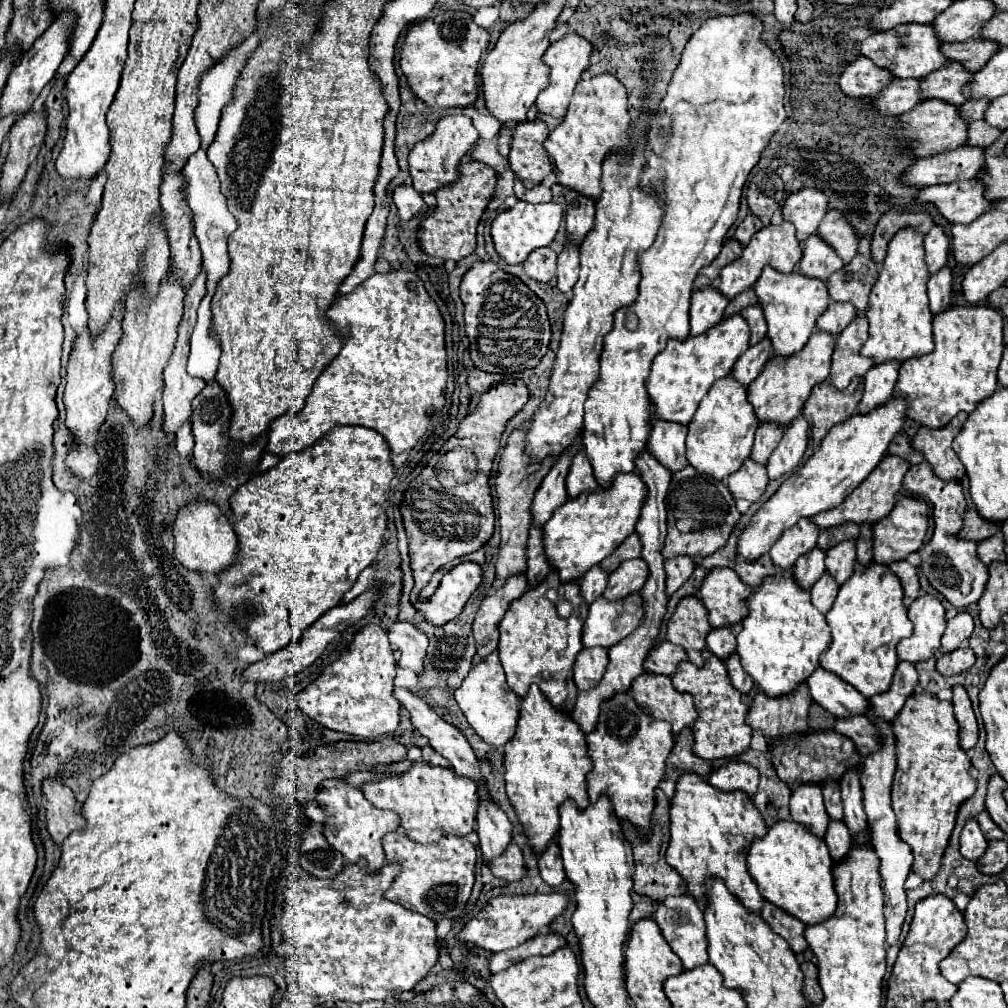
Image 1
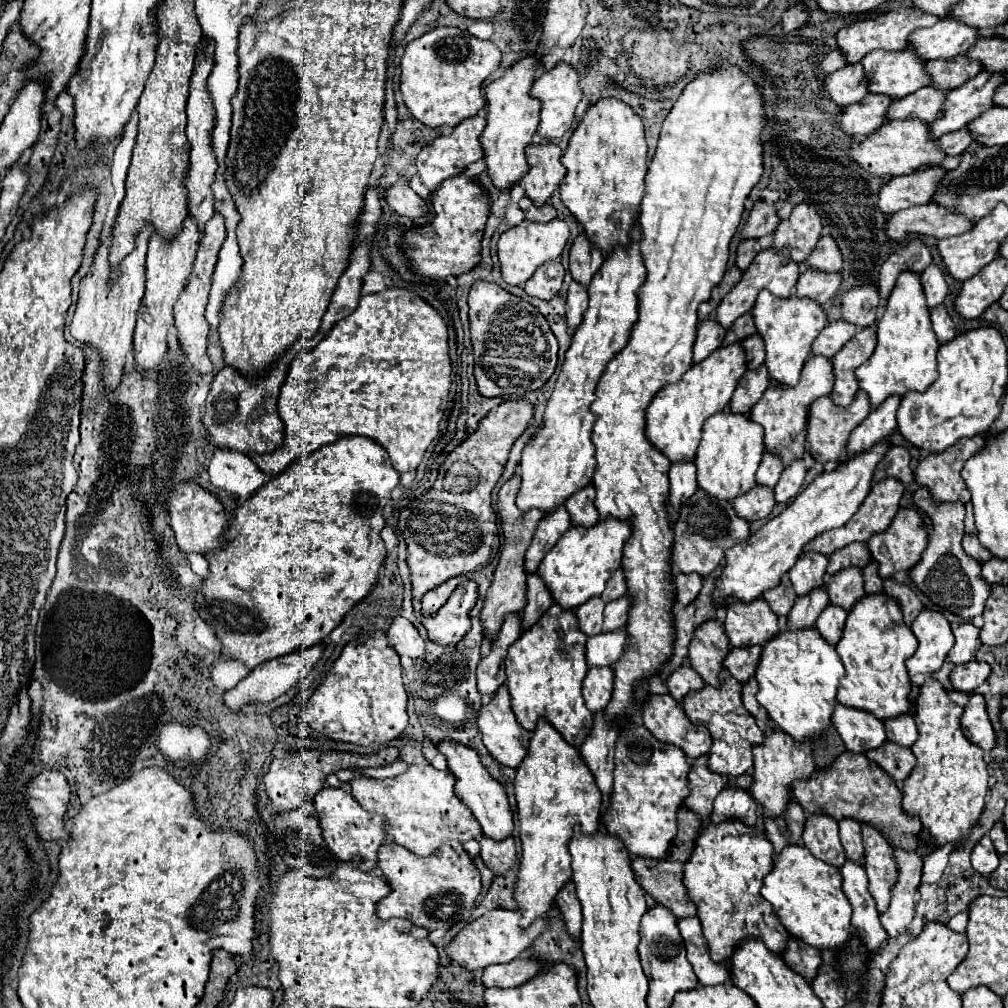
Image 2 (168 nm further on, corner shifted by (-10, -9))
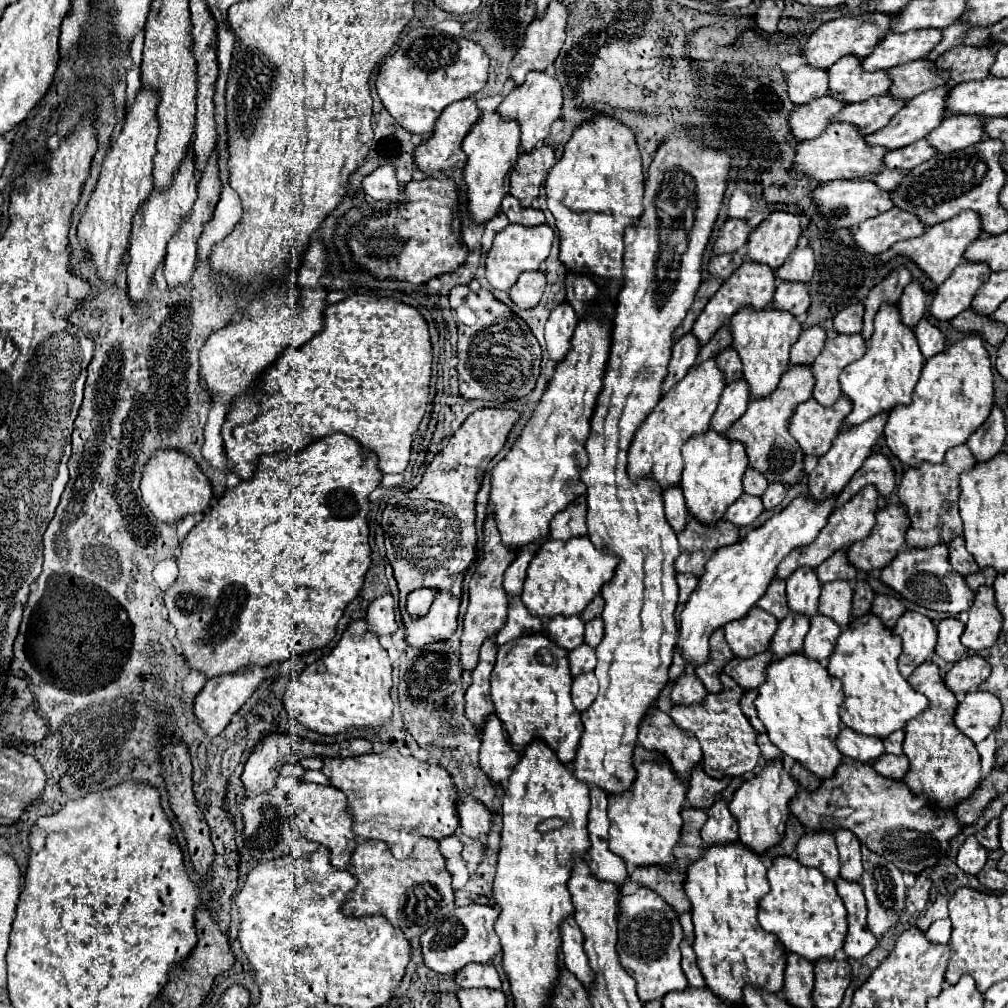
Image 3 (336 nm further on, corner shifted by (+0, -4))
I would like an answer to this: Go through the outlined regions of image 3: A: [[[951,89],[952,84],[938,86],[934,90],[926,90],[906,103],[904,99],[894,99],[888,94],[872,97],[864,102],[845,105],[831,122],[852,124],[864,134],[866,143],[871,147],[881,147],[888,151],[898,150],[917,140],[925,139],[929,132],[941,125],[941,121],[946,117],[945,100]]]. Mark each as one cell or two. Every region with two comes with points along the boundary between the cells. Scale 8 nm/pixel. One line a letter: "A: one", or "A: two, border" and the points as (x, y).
A: two, border (905, 103), (886, 124), (864, 135)

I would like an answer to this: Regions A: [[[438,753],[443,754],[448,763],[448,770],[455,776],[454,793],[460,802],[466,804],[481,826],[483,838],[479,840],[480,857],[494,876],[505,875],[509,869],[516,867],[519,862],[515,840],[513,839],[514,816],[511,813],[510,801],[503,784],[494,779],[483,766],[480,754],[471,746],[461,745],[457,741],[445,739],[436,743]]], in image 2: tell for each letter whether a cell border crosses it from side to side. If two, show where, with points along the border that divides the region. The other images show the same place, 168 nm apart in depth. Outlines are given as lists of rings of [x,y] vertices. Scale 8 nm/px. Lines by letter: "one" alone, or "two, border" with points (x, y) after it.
A: two, border (483, 836), (488, 836), (497, 841), (511, 836)

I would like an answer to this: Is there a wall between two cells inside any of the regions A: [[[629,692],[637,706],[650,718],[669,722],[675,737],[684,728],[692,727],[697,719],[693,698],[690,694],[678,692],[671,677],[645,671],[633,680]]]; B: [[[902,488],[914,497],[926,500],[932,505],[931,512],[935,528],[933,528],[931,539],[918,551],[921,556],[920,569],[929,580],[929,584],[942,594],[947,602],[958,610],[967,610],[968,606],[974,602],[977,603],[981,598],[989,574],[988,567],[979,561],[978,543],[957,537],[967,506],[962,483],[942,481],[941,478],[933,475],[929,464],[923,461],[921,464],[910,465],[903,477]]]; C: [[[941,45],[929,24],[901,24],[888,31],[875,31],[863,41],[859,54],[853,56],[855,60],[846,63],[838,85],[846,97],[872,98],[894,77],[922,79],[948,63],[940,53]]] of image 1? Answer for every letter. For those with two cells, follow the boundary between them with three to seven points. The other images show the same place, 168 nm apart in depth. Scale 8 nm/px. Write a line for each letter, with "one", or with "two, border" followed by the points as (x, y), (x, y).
A: one
B: one
C: two, border (858, 54), (864, 55), (880, 67), (885, 68), (893, 77)

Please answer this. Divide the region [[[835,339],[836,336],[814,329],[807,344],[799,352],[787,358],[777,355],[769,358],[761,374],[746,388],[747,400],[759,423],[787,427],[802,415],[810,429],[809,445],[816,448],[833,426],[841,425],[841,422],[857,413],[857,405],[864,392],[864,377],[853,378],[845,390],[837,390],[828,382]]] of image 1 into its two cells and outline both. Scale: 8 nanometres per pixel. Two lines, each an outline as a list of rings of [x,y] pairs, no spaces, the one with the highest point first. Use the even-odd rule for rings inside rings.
[[[814,329],[807,344],[799,352],[787,358],[777,355],[769,358],[761,374],[746,388],[747,400],[753,407],[759,423],[787,427],[802,415],[804,404],[809,399],[812,388],[823,381],[828,381],[835,339],[836,336]]]
[[[855,377],[845,390],[837,390],[823,381],[812,388],[802,416],[809,426],[809,445],[821,445],[833,426],[841,425],[857,413],[857,405],[864,392],[864,377]]]

